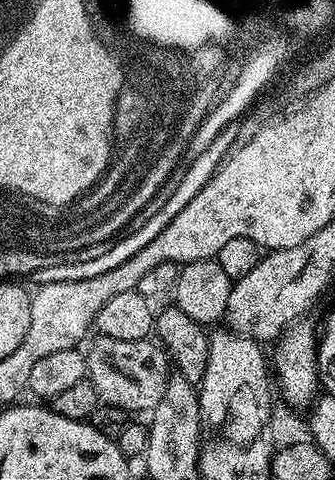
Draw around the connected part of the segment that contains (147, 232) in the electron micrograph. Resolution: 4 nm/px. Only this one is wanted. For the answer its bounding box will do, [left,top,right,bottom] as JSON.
[31,126,238,285]

